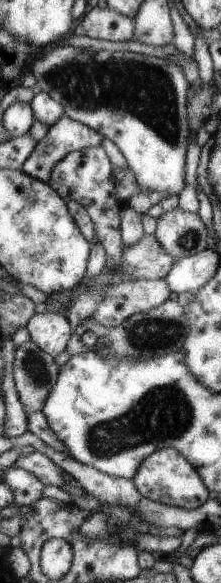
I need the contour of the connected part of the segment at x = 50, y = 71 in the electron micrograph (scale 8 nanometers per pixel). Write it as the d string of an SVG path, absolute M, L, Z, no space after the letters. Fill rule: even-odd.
M74 46L54 47L36 56L31 68L39 91L47 92L62 103L65 114L107 137L124 155L143 193L168 191L179 195L185 187L185 153L187 153L187 91L189 81L183 71L168 60L136 52L89 51Z

